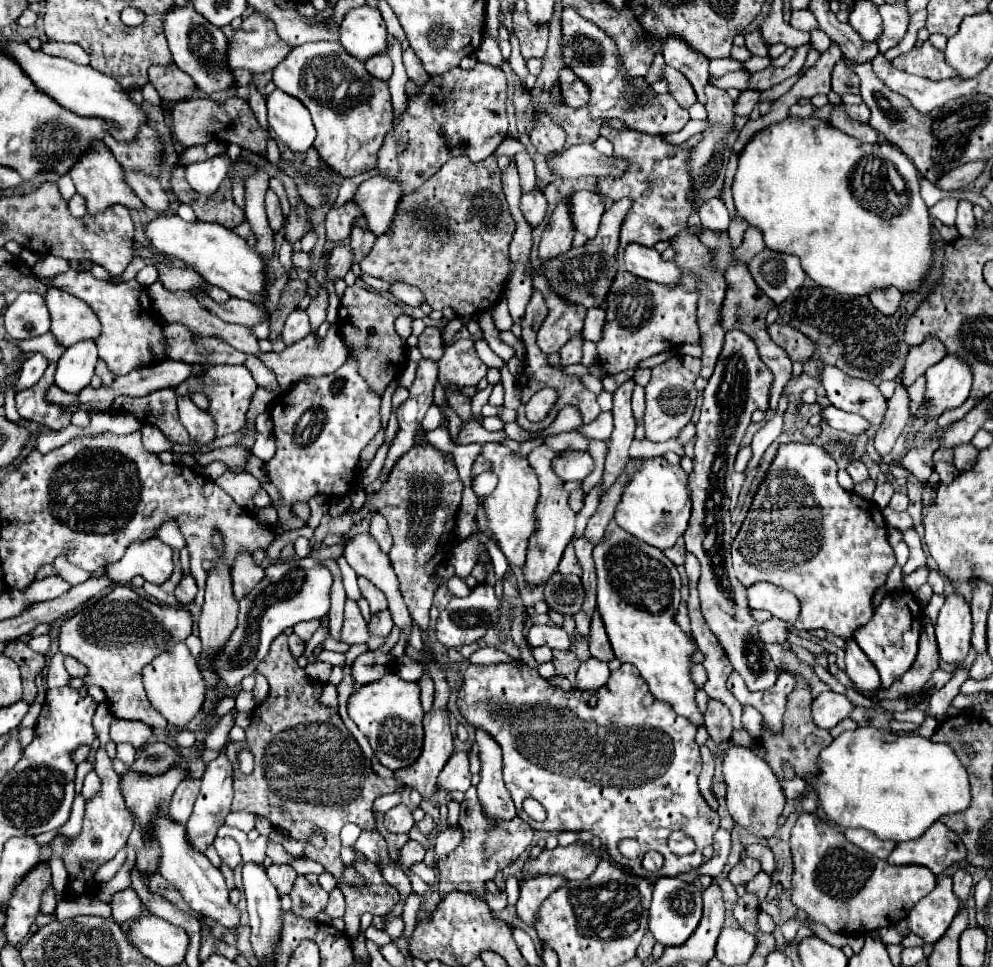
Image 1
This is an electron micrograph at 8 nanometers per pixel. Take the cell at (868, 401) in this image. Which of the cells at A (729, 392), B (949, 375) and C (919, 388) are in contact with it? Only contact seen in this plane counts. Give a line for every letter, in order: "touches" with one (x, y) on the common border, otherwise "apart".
A: apart
B: apart
C: apart

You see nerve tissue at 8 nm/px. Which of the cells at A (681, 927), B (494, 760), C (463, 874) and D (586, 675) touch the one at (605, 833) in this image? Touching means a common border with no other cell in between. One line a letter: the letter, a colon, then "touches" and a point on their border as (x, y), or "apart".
A: touches (665, 876)
B: touches (502, 766)
C: touches (526, 822)
D: touches (592, 689)

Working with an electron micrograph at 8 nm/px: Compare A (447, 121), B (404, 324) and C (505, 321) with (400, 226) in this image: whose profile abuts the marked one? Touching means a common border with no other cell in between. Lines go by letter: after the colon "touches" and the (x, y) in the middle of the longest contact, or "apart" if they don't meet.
A: touches (441, 167)
B: apart
C: touches (497, 302)

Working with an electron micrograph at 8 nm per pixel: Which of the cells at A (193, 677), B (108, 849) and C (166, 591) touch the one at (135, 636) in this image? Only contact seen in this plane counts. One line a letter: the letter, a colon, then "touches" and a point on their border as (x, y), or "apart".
A: touches (144, 687)
B: touches (109, 708)
C: touches (160, 604)

